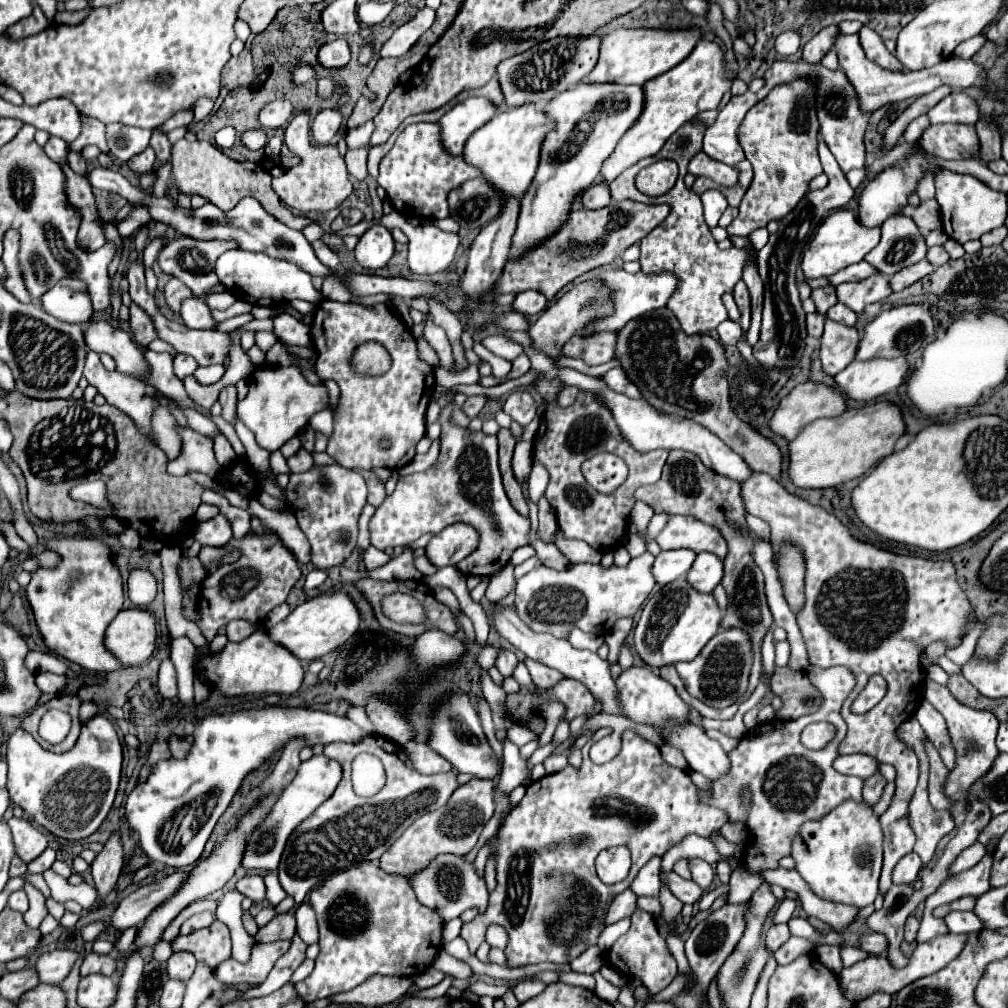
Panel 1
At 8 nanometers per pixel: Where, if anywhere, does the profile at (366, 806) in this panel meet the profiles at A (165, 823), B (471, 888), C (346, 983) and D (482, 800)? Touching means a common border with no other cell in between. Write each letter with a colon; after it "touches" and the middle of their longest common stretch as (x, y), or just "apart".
A: touches (350, 743)
B: apart
C: touches (337, 872)
D: touches (415, 821)

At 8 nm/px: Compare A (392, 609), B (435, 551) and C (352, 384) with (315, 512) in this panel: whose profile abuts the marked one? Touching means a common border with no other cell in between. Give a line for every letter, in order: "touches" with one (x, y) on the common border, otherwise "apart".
A: apart
B: apart
C: touches (345, 467)

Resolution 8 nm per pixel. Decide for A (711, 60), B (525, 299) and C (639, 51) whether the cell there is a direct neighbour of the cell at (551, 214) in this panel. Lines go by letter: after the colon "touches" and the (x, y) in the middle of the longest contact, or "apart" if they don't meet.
A: touches (625, 131)
B: apart
C: touches (611, 83)

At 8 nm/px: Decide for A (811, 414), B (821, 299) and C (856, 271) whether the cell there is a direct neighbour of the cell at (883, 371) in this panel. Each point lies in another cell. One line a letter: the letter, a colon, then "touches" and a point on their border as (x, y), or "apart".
A: touches (842, 395)
B: apart
C: apart

